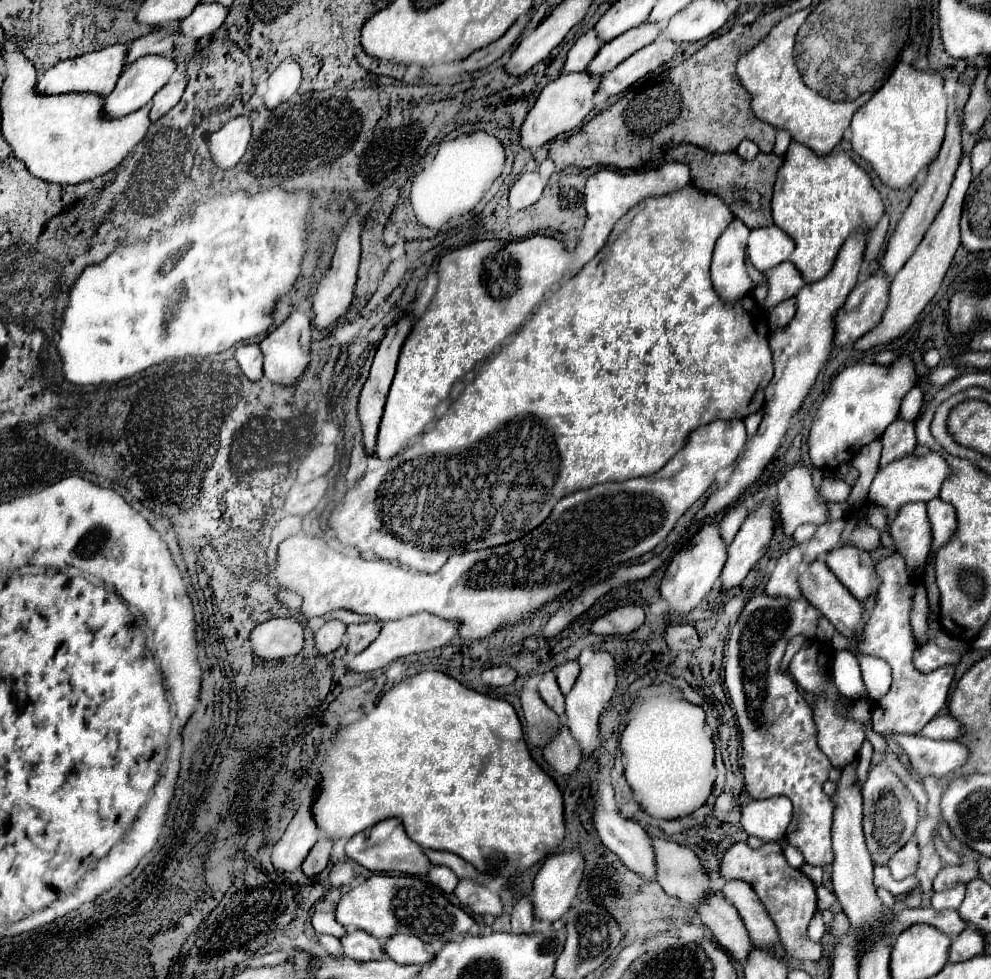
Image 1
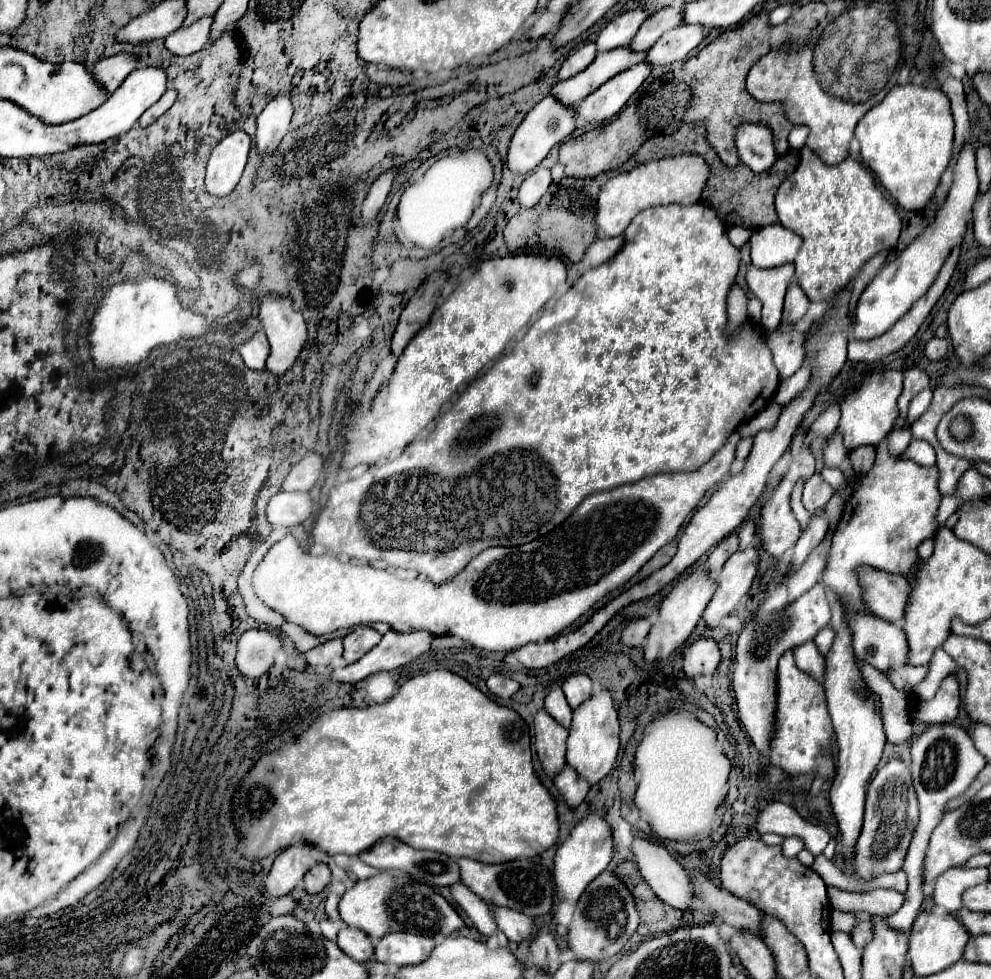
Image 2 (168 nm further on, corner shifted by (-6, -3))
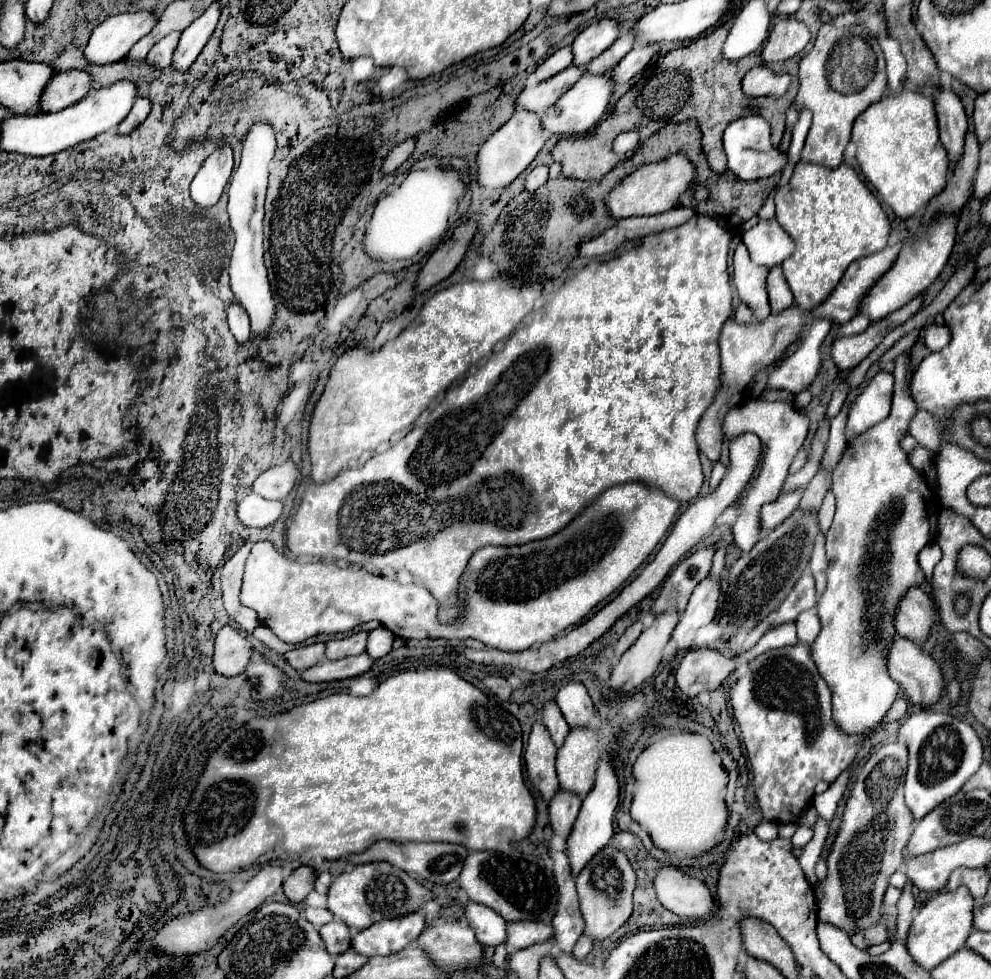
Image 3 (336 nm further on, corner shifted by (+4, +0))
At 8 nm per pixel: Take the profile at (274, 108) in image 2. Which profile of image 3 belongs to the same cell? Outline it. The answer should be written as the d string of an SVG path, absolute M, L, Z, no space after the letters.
M254 124L242 144L242 160L238 170L230 180L228 190L228 216L230 228L234 230L234 250L230 258L230 286L236 300L244 306L250 316L252 330L264 334L270 328L274 318L274 298L270 292L266 266L264 266L264 248L262 248L262 220L264 220L264 198L268 184L268 164L274 158L274 130L268 124Z

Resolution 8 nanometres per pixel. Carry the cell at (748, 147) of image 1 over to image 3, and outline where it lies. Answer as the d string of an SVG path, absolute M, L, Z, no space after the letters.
M752 112L728 124L724 132L724 150L728 156L728 170L740 180L760 180L782 172L788 164L788 154L776 150L770 142L770 126L762 120L760 114Z

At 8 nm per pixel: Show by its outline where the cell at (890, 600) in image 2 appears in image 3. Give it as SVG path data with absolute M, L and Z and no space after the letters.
M910 588L898 606L898 616L894 620L898 634L906 640L922 644L934 630L936 624L936 604L920 588Z

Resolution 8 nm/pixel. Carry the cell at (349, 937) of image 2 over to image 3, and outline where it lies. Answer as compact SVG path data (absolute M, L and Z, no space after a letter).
M328 922L320 928L320 936L326 944L326 950L328 954L332 956L338 956L342 952L346 952L350 948L350 940L352 940L352 934L350 934L350 928L344 924L344 922Z

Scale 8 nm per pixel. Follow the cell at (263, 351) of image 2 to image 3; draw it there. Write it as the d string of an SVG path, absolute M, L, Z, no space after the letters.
M232 302L226 306L226 314L228 314L230 332L236 336L240 344L244 344L250 336L250 320L246 316L246 310L238 302Z

